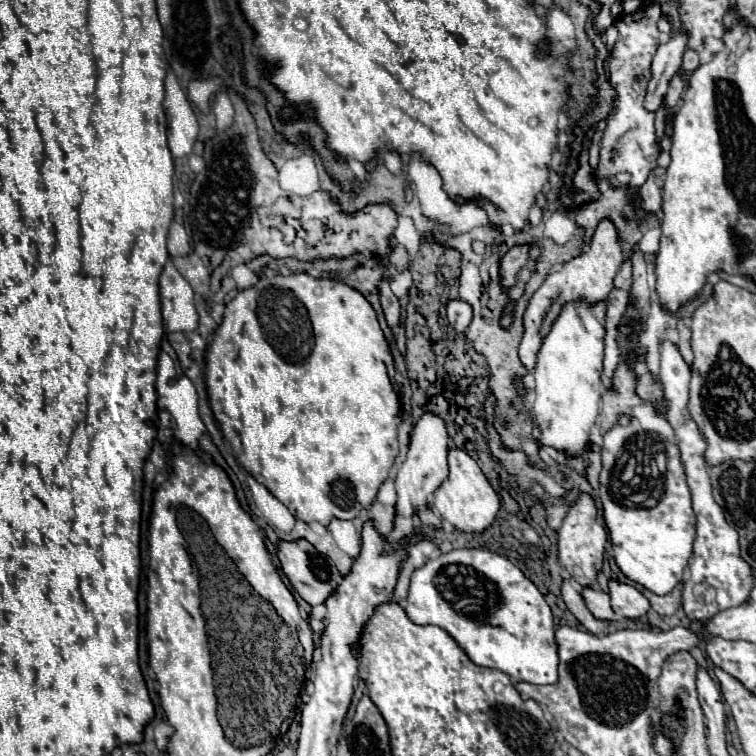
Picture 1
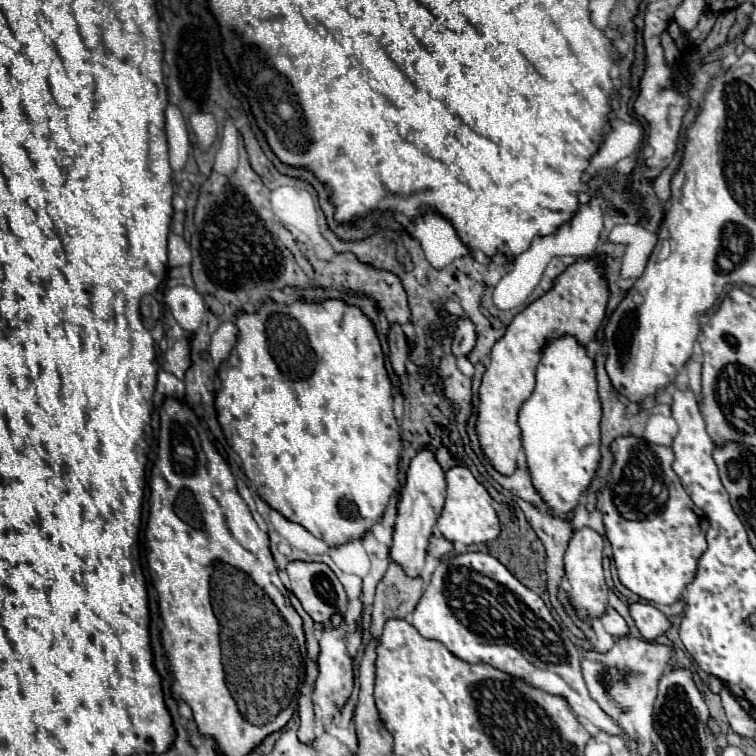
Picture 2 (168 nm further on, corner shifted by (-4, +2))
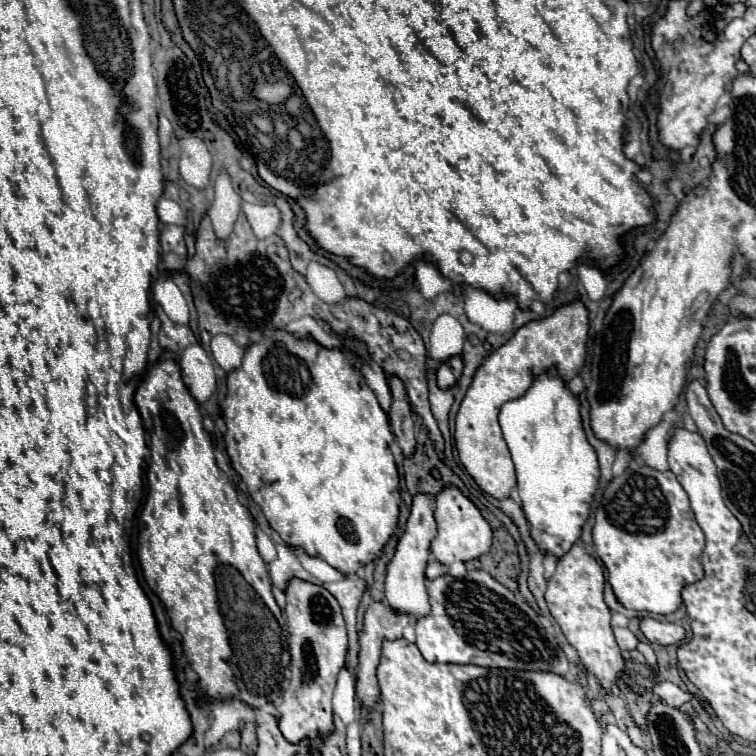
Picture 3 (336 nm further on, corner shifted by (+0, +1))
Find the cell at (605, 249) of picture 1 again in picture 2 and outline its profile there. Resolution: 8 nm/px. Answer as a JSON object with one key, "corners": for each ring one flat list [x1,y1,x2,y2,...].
{"corners":[[604,256,574,262,554,280,552,288,544,296,516,314,506,334,494,344,490,364,480,386,476,422,480,444,494,470,512,474,518,464,518,452,522,448,522,436,518,434,518,410,534,392,536,366,544,346,564,334,572,334,580,344,588,344,604,320,608,296,610,292,604,276]]}

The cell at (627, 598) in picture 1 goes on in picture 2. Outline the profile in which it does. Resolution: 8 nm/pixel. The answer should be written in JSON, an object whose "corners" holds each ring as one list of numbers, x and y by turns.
{"corners":[[632,602,628,606,628,610,630,610,630,616,634,618,640,634,646,640,656,640,670,626,670,620,648,602]]}

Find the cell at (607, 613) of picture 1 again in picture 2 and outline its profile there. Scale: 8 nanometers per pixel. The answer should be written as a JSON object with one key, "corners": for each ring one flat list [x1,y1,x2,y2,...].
{"corners":[[606,608,606,612,602,614,602,626,606,628,608,634,612,636,626,636,628,634,628,626,624,622,624,618,614,610,614,608]]}

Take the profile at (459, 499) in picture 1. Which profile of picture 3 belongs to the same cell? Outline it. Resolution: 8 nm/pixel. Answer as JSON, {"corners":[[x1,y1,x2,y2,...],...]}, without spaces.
{"corners":[[444,487,444,491,438,493,434,519,438,523,438,535,432,541,432,555,436,557,438,563,442,565,452,565,454,561,468,563,490,551,492,529,482,517,482,513,474,507,474,503,460,493,460,489]]}

